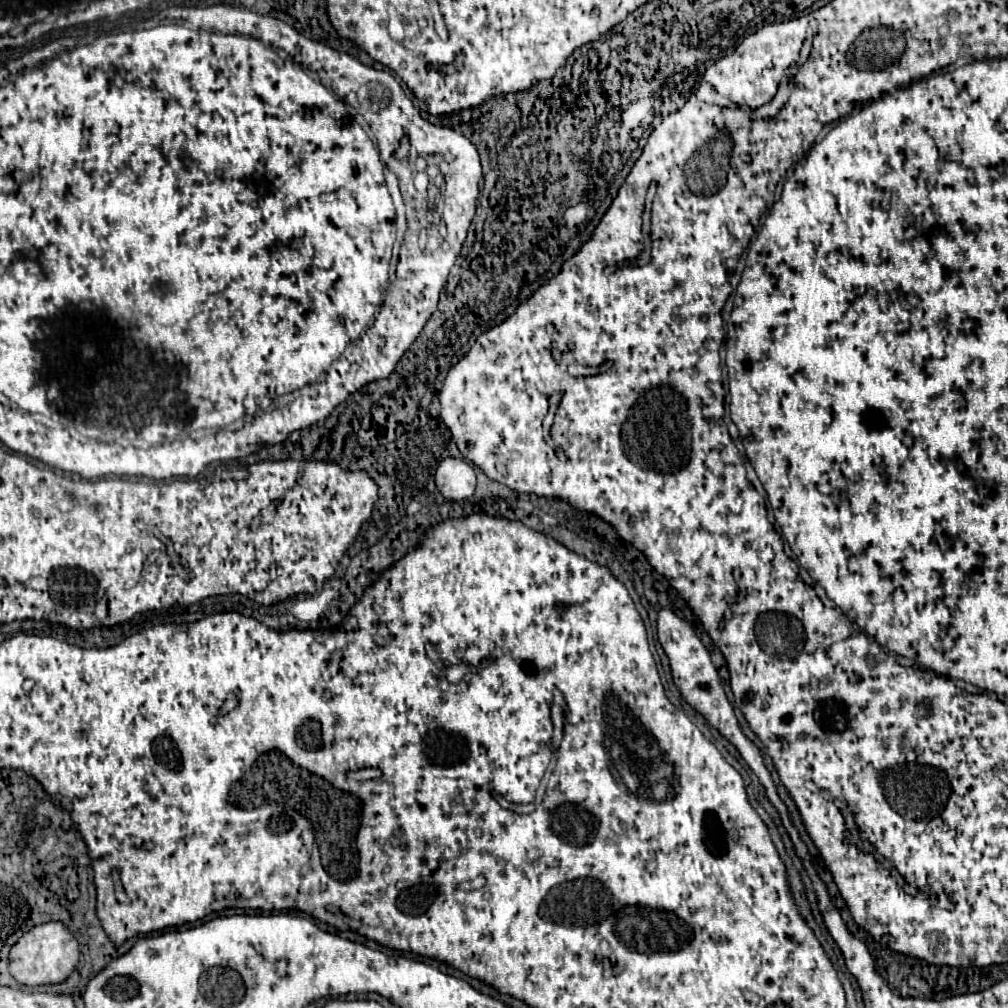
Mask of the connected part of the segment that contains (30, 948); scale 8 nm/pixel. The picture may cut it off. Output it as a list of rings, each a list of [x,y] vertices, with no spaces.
[[[43,923],[31,929],[29,933],[25,933],[11,947],[9,959],[11,959],[9,963],[11,975],[23,985],[37,987],[37,985],[47,985],[47,983],[61,983],[75,969],[79,961],[79,947],[77,947],[77,941],[71,937],[71,933],[67,933],[65,925]]]

